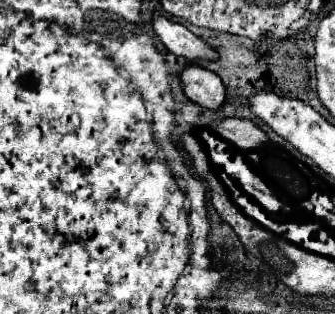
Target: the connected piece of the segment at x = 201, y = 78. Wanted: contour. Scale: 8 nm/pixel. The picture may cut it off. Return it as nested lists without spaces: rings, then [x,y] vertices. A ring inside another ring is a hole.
[[[185,64],[179,72],[179,80],[185,96],[203,108],[215,110],[225,100],[221,78],[215,72],[201,68],[199,64]]]

